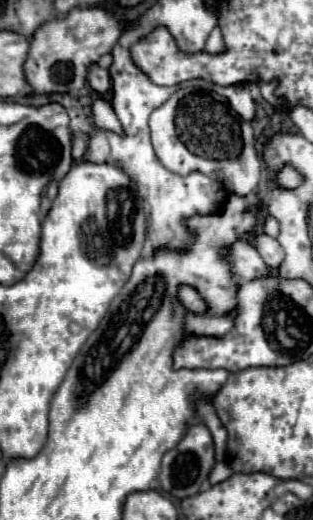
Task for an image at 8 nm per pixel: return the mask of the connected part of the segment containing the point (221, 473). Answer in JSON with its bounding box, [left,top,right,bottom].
[208,462,232,486]

